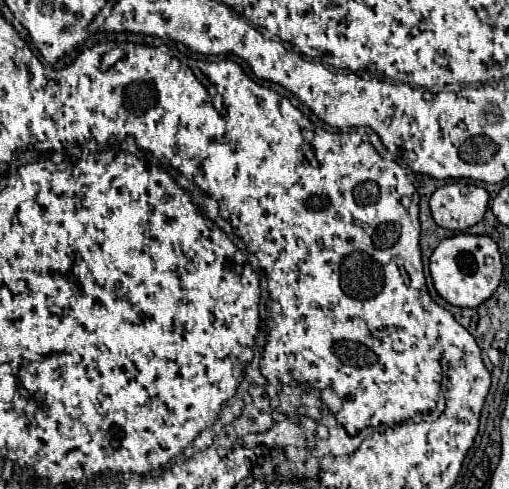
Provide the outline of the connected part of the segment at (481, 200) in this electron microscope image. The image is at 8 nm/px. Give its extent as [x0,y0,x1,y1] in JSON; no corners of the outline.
[431,183,489,231]

